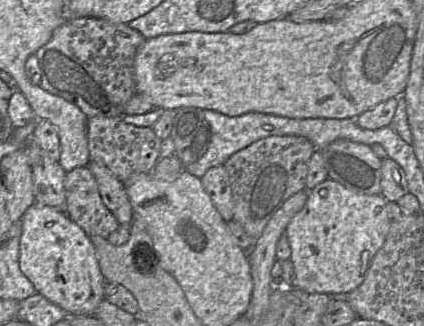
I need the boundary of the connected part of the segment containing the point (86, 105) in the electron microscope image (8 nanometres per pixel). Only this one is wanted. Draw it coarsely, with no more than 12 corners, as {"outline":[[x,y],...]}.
{"outline":[[72,18],[35,53],[40,87],[124,117],[146,38]]}

